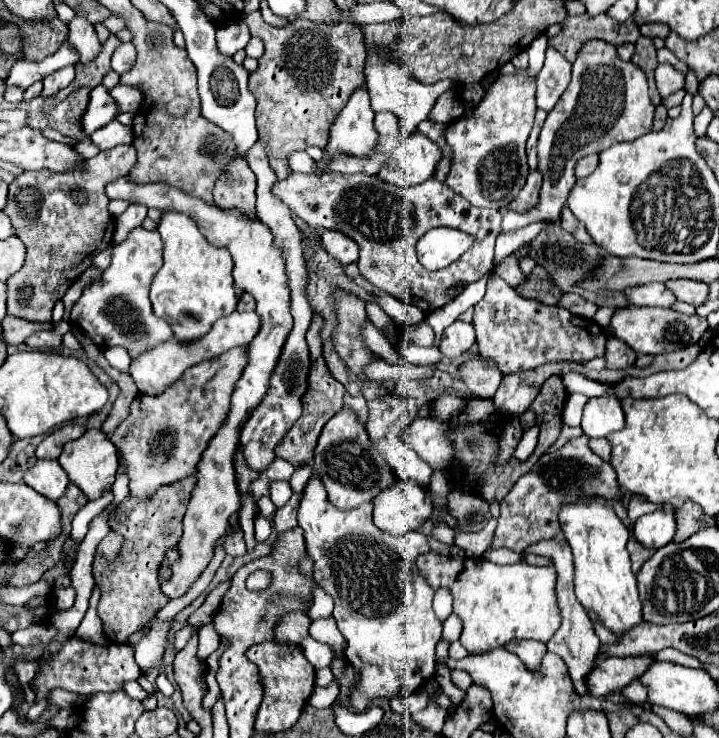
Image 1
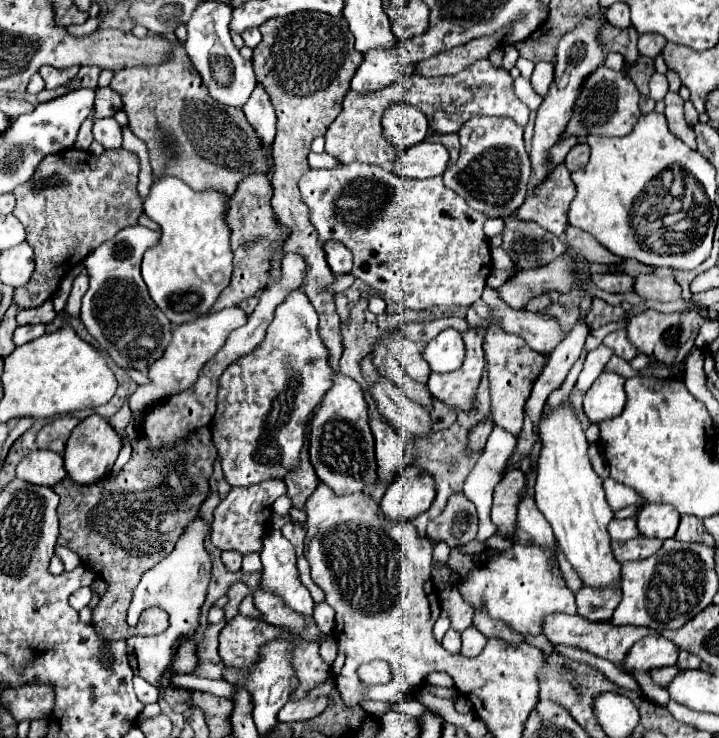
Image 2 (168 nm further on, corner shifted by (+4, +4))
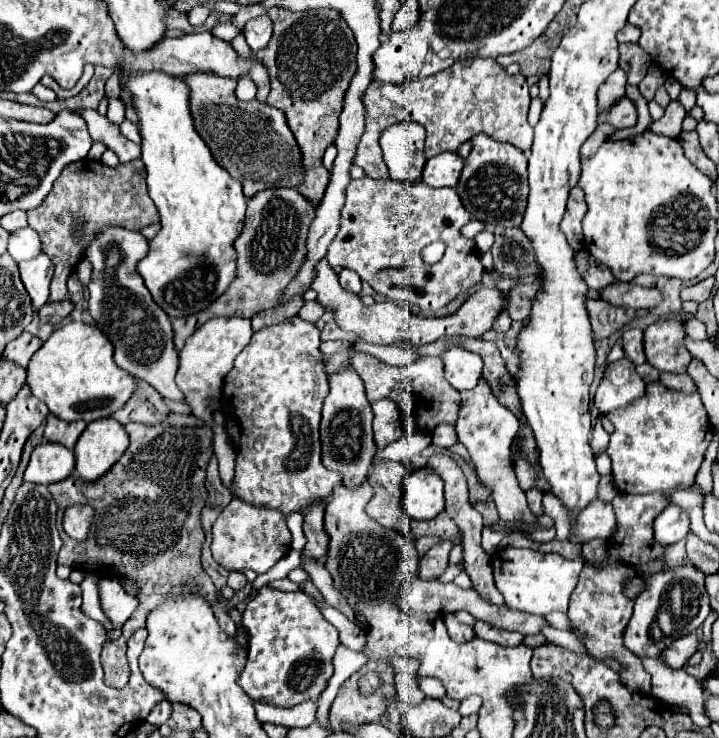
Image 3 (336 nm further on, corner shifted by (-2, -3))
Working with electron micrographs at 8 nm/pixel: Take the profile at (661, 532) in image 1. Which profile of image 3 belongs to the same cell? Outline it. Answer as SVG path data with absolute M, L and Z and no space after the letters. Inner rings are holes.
M668 505L654 521L654 537L662 545L672 545L690 533L690 519L678 505Z

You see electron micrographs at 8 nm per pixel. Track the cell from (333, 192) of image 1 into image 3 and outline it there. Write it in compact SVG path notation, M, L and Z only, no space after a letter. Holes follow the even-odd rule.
M370 177L352 179L346 187L346 205L342 209L340 231L328 247L326 259L334 269L352 269L360 275L362 281L368 281L370 287L394 301L406 301L428 311L436 311L448 305L462 291L472 291L482 279L482 265L478 261L478 249L474 239L460 235L460 229L470 221L470 213L462 207L460 197L454 189L434 189L426 183L398 183L392 179L374 181ZM434 241L446 243L446 253L436 265L426 265L422 261L422 249Z

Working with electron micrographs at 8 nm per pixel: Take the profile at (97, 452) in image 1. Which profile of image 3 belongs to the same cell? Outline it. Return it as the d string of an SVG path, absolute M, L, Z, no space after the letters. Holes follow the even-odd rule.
M104 417L88 423L86 431L80 435L74 455L76 455L76 475L82 481L94 481L102 477L126 451L128 435L124 425L114 417Z

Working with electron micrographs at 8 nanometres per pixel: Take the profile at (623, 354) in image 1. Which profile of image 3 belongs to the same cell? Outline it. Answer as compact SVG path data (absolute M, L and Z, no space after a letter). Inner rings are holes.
M626 329L624 335L622 335L624 353L626 353L626 357L628 357L634 365L642 365L642 363L646 363L642 337L644 337L644 331L642 331L642 329Z

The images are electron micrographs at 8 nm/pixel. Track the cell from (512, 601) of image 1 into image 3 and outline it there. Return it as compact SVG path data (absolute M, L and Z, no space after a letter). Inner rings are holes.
M500 549L492 561L498 591L510 609L546 615L550 611L568 611L568 599L578 583L584 557L566 559L558 553L540 553L532 549Z

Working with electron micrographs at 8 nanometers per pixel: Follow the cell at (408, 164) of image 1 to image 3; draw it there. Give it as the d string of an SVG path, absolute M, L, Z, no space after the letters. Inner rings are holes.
M458 153L434 155L432 159L426 161L422 183L430 187L456 187L462 167L464 167L464 159Z

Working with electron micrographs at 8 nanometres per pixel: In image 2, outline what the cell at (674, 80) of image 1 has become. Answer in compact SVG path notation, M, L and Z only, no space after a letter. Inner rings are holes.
M654 72L652 78L650 78L650 98L654 102L660 102L664 100L668 92L668 80L666 80L666 74L660 74L660 72Z

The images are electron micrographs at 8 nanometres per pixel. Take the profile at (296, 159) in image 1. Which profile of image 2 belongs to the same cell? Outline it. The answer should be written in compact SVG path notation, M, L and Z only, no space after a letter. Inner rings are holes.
M310 152L308 154L308 166L310 168L334 168L334 166L338 166L338 162L332 156L328 156L326 152L322 152L322 154Z

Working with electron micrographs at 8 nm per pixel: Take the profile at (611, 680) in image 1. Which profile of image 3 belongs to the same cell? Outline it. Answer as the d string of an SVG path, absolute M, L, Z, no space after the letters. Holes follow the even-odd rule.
M690 633L684 635L682 639L676 639L664 653L662 653L662 661L672 667L672 669L682 669L682 665L698 651L698 635Z

